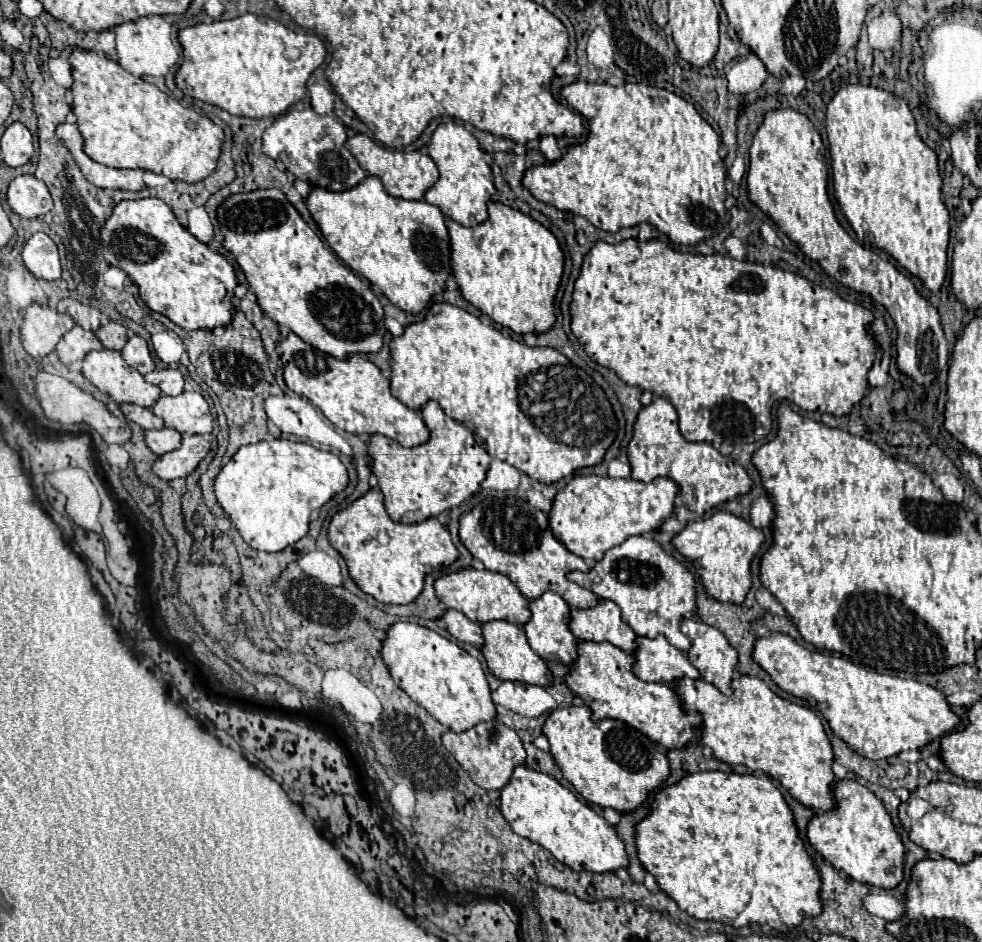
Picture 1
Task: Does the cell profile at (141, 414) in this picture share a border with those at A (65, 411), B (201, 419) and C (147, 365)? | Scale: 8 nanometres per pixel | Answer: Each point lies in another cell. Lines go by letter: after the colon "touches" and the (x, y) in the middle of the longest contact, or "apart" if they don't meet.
A: touches (125, 418)
B: touches (159, 416)
C: apart

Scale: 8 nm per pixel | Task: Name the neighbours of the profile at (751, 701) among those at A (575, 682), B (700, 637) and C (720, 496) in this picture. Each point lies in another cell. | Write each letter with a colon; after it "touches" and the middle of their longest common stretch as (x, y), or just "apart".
A: touches (690, 710)
B: touches (719, 689)
C: apart

